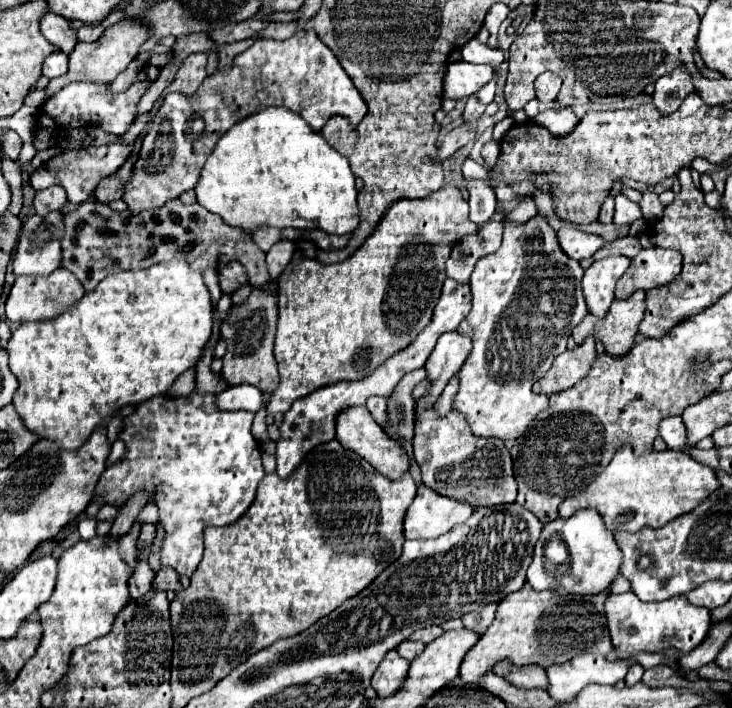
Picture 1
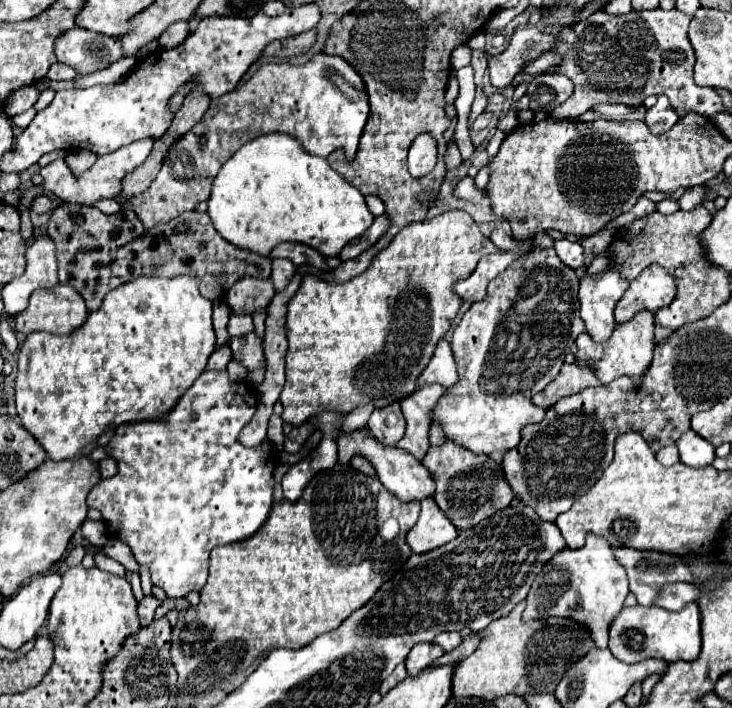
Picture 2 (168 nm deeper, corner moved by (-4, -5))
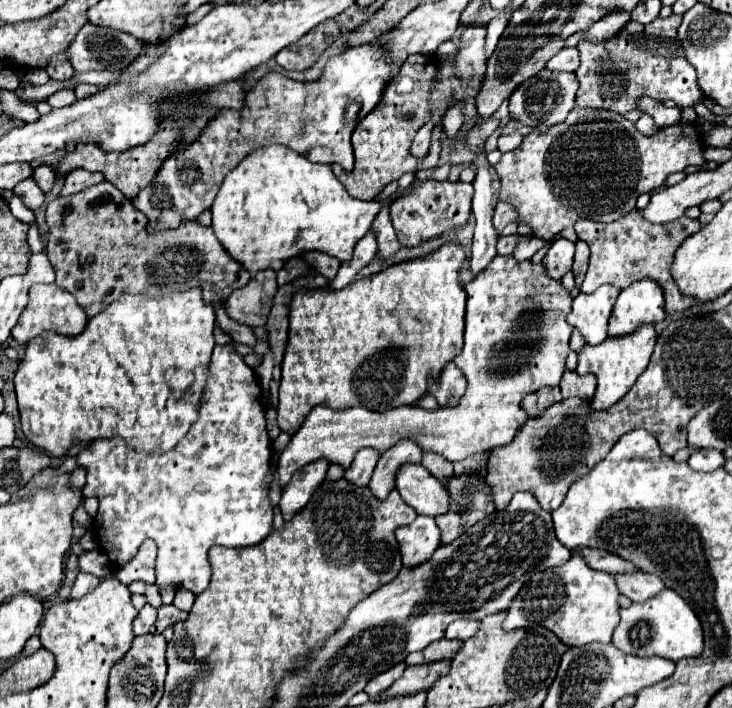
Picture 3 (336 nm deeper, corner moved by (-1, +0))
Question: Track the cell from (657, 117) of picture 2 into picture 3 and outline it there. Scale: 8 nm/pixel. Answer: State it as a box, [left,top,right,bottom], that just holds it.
[635,114,657,136]

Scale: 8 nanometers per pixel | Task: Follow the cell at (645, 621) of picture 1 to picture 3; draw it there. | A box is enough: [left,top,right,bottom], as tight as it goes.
[613,588,703,662]

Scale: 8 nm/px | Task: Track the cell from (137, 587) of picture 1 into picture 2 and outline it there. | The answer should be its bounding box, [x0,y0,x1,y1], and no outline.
[138,597,160,627]

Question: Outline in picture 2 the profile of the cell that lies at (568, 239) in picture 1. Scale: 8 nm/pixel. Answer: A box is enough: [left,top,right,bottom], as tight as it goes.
[554,239,584,269]

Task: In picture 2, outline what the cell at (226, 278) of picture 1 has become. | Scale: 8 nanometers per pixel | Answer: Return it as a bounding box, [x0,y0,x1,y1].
[226,279,276,315]

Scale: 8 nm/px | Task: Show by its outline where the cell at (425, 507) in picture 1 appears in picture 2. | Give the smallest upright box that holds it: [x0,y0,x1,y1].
[406,499,458,553]

